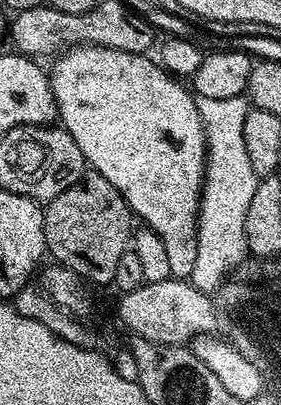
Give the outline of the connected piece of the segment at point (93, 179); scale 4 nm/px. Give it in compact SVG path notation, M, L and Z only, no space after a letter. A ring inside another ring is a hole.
M93 170L87 171L64 194L52 198L44 208L44 238L46 239L47 253L55 256L57 263L64 268L70 268L83 281L91 280L94 284L109 285L116 274L116 266L120 262L120 254L131 251L132 241L136 233L136 217L130 211L128 202L104 178L99 172Z

